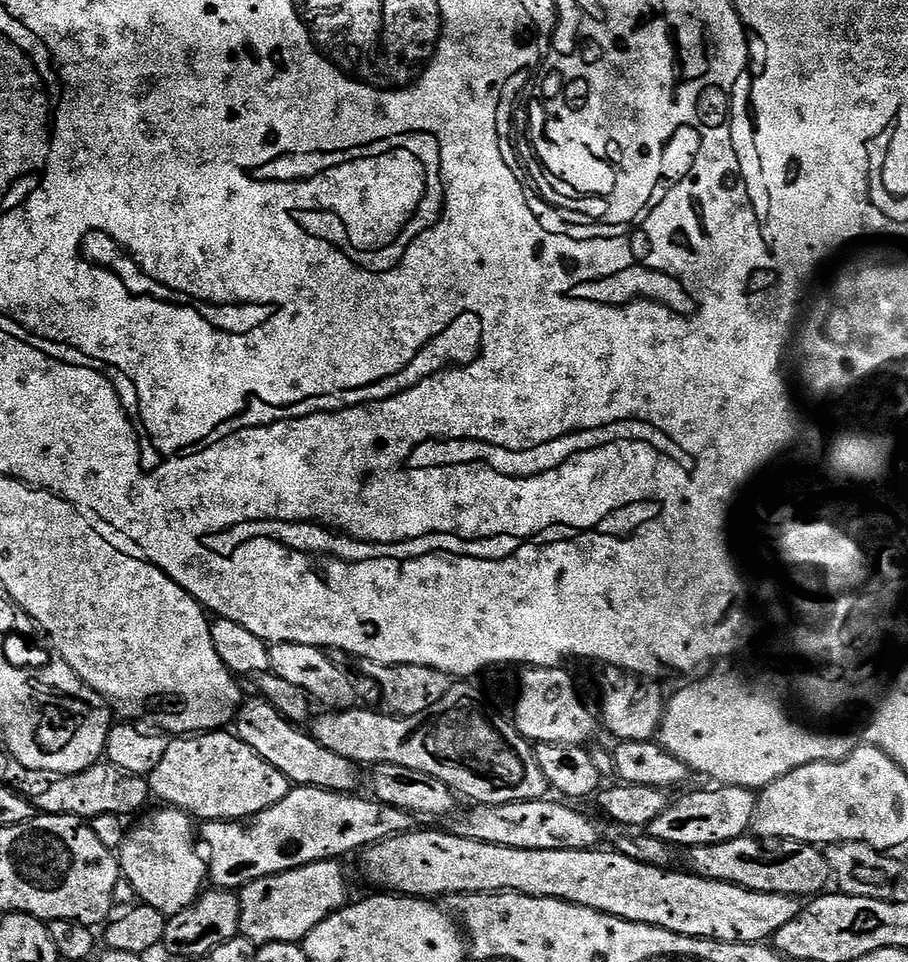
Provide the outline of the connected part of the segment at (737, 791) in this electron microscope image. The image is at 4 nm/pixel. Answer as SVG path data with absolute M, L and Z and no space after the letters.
M733 784L716 786L713 789L713 792L692 792L681 800L675 799L666 810L662 810L662 814L658 814L658 818L654 818L654 822L650 825L650 834L663 844L675 846L677 849L680 847L681 850L730 842L745 835L751 829L752 819L756 813L757 793L751 788L739 788Z

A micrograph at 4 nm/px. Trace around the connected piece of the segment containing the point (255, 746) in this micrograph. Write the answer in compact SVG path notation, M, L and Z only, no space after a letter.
M245 699L236 711L234 734L246 742L246 746L250 746L258 758L270 762L274 770L281 772L288 779L289 785L345 794L355 793L359 789L356 787L360 784L361 769L354 761L342 758L342 754L334 754L334 750L326 750L326 746L318 743L303 727L288 721L265 699L255 699Z

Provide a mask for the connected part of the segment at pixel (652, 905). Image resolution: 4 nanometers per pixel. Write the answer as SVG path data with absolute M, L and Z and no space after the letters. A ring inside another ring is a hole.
M413 830L401 836L391 836L389 840L383 840L381 844L373 844L372 847L363 849L364 872L368 875L370 883L377 884L380 887L377 889L387 890L389 893L399 894L409 898L436 898L432 896L447 898L450 896L479 896L489 892L521 892L524 896L541 896L542 898L550 898L551 900L564 900L568 904L586 906L590 910L605 912L606 914L617 916L630 922L649 924L650 926L661 928L667 932L673 932L679 936L689 936L690 938L698 938L699 940L717 940L723 944L762 944L771 941L772 937L776 935L776 932L782 930L782 926L786 926L786 922L794 922L794 918L798 918L802 907L801 901L795 896L746 890L742 886L734 886L733 884L718 882L717 880L707 880L688 870L683 870L684 872L672 872L673 870L669 870L668 868L655 868L649 864L634 862L634 858L626 858L621 852L615 850L609 850L609 852L600 852L601 850L593 850L590 848L586 850L514 850L506 846L490 846L486 842L474 842L470 838L462 838L448 830L445 830L445 832L420 831Z

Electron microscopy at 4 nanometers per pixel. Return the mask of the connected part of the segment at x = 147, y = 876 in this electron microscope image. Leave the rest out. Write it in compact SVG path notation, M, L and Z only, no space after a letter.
M158 808L142 824L134 830L129 829L119 850L121 875L128 881L135 892L135 897L143 904L148 904L158 910L165 918L181 913L190 907L199 897L203 882L208 876L207 861L198 855L194 842L193 819L180 809Z

